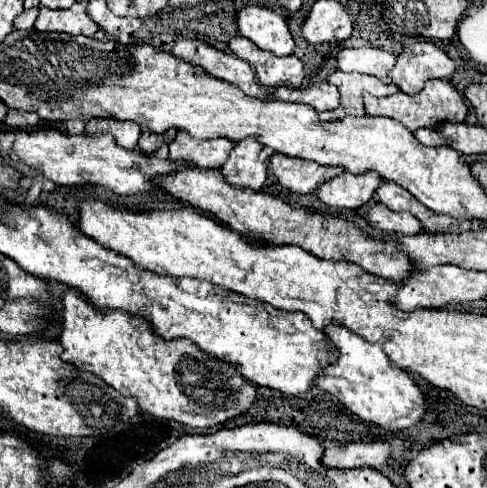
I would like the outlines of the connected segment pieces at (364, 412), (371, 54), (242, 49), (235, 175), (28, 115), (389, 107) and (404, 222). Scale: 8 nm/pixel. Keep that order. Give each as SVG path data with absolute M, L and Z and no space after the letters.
M328 326L324 332L340 350L340 358L318 376L318 388L336 396L338 402L346 406L352 414L356 414L360 420L376 424L384 430L406 430L424 420L424 392L416 386L416 382L410 378L406 370L394 366L386 358L382 346L368 344L364 338L358 338L344 326Z
M356 48L356 50L340 50L336 60L338 60L338 70L342 72L370 74L388 84L390 82L388 72L392 70L396 56L392 52L378 48Z
M234 36L228 42L228 48L254 68L262 86L298 88L304 80L304 66L296 56L278 58L272 52L260 50L258 46L254 46L254 42L242 36Z
M244 138L236 142L228 160L222 164L220 174L230 186L260 190L268 176L268 164L260 160L260 150L256 138Z
M8 110L6 118L4 118L4 124L8 128L32 128L38 124L38 114L34 112L24 112L24 110Z
M430 80L414 96L408 96L408 94L402 94L402 92L396 92L392 96L384 96L384 98L368 96L364 100L364 110L366 110L368 116L388 116L388 118L394 118L394 120L402 122L412 132L418 130L418 126L432 126L432 128L436 128L440 122L464 122L464 118L468 114L468 108L466 108L462 96L458 94L458 90L452 86L450 80Z
M374 204L366 214L368 224L384 234L418 234L420 222L410 212L392 212L384 204Z

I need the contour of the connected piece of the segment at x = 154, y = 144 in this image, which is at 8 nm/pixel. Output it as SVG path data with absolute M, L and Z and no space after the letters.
M144 130L142 132L142 138L138 140L138 148L146 154L154 154L158 148L160 148L160 136L150 132L150 130Z

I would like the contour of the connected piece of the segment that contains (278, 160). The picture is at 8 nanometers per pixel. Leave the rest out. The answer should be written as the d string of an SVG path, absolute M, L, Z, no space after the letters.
M278 152L270 156L270 168L282 188L298 194L310 194L322 182L340 174L338 168L320 166L316 162L302 160L302 158L290 158Z

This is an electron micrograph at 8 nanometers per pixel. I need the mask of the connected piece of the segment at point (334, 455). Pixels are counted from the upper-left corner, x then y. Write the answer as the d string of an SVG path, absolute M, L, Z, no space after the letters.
M360 442L360 444L344 444L338 448L326 448L320 464L324 468L378 468L388 460L390 444L386 442Z

